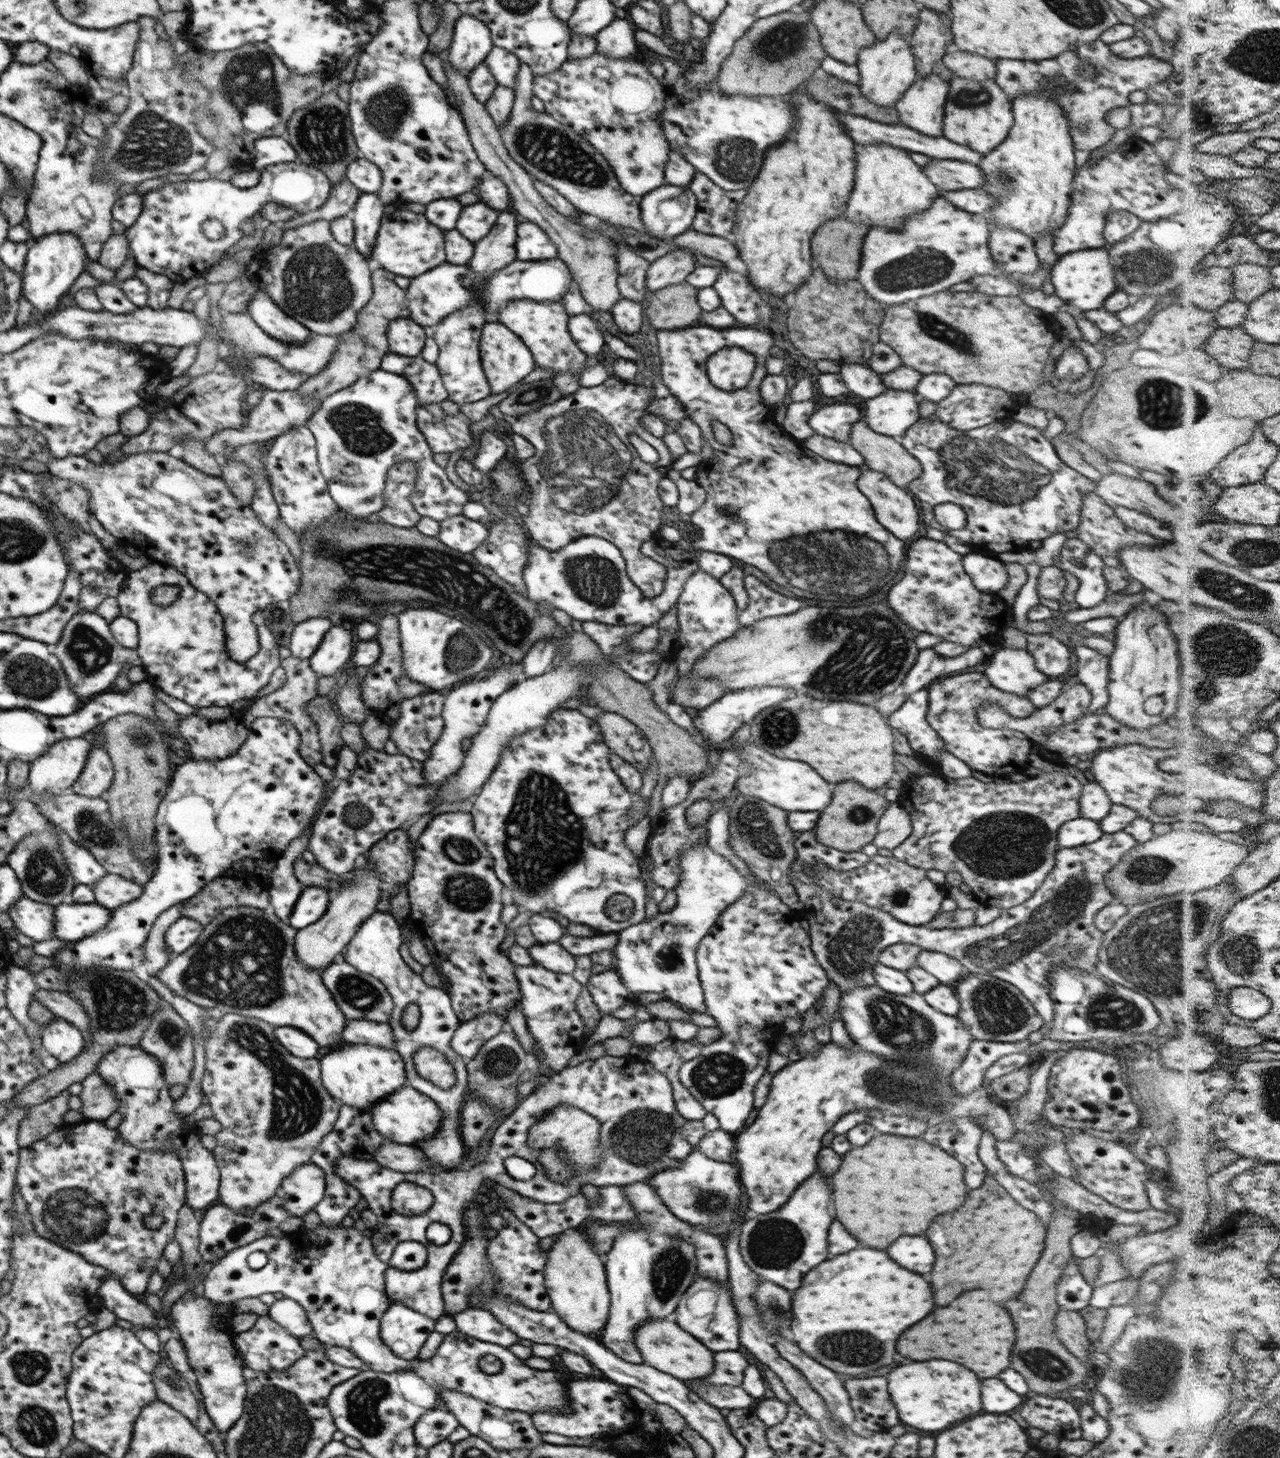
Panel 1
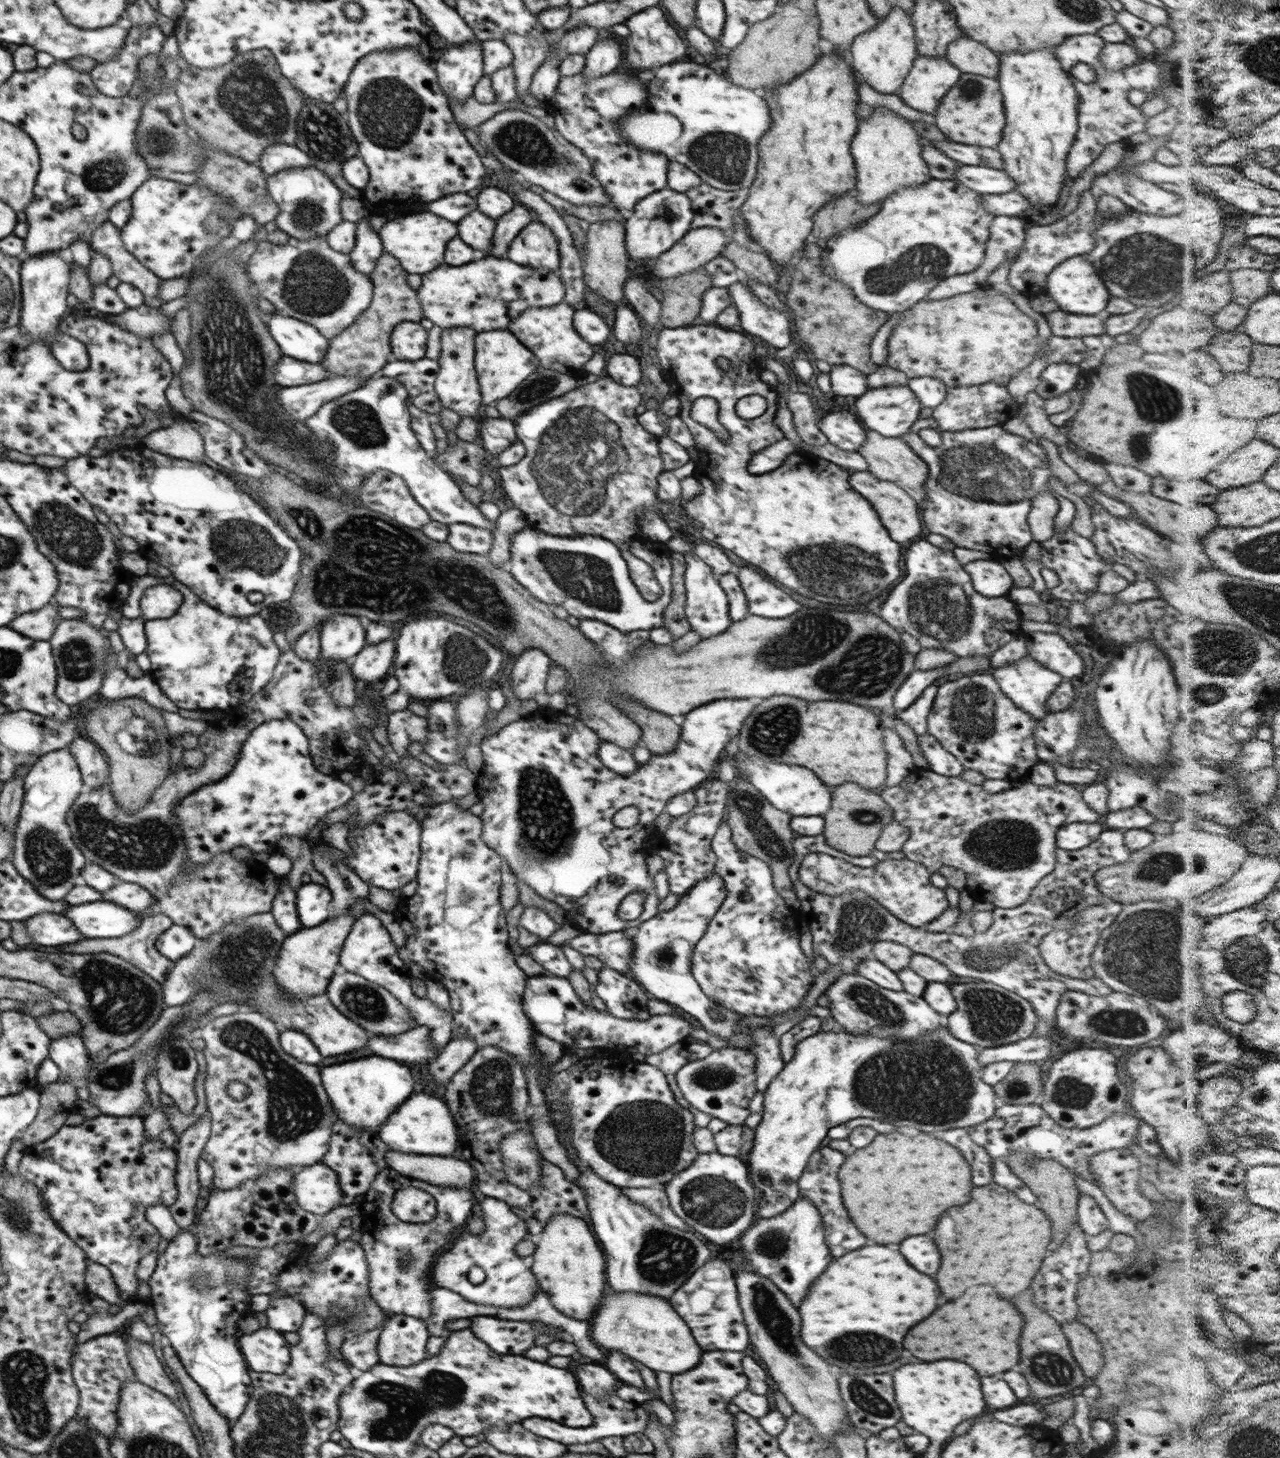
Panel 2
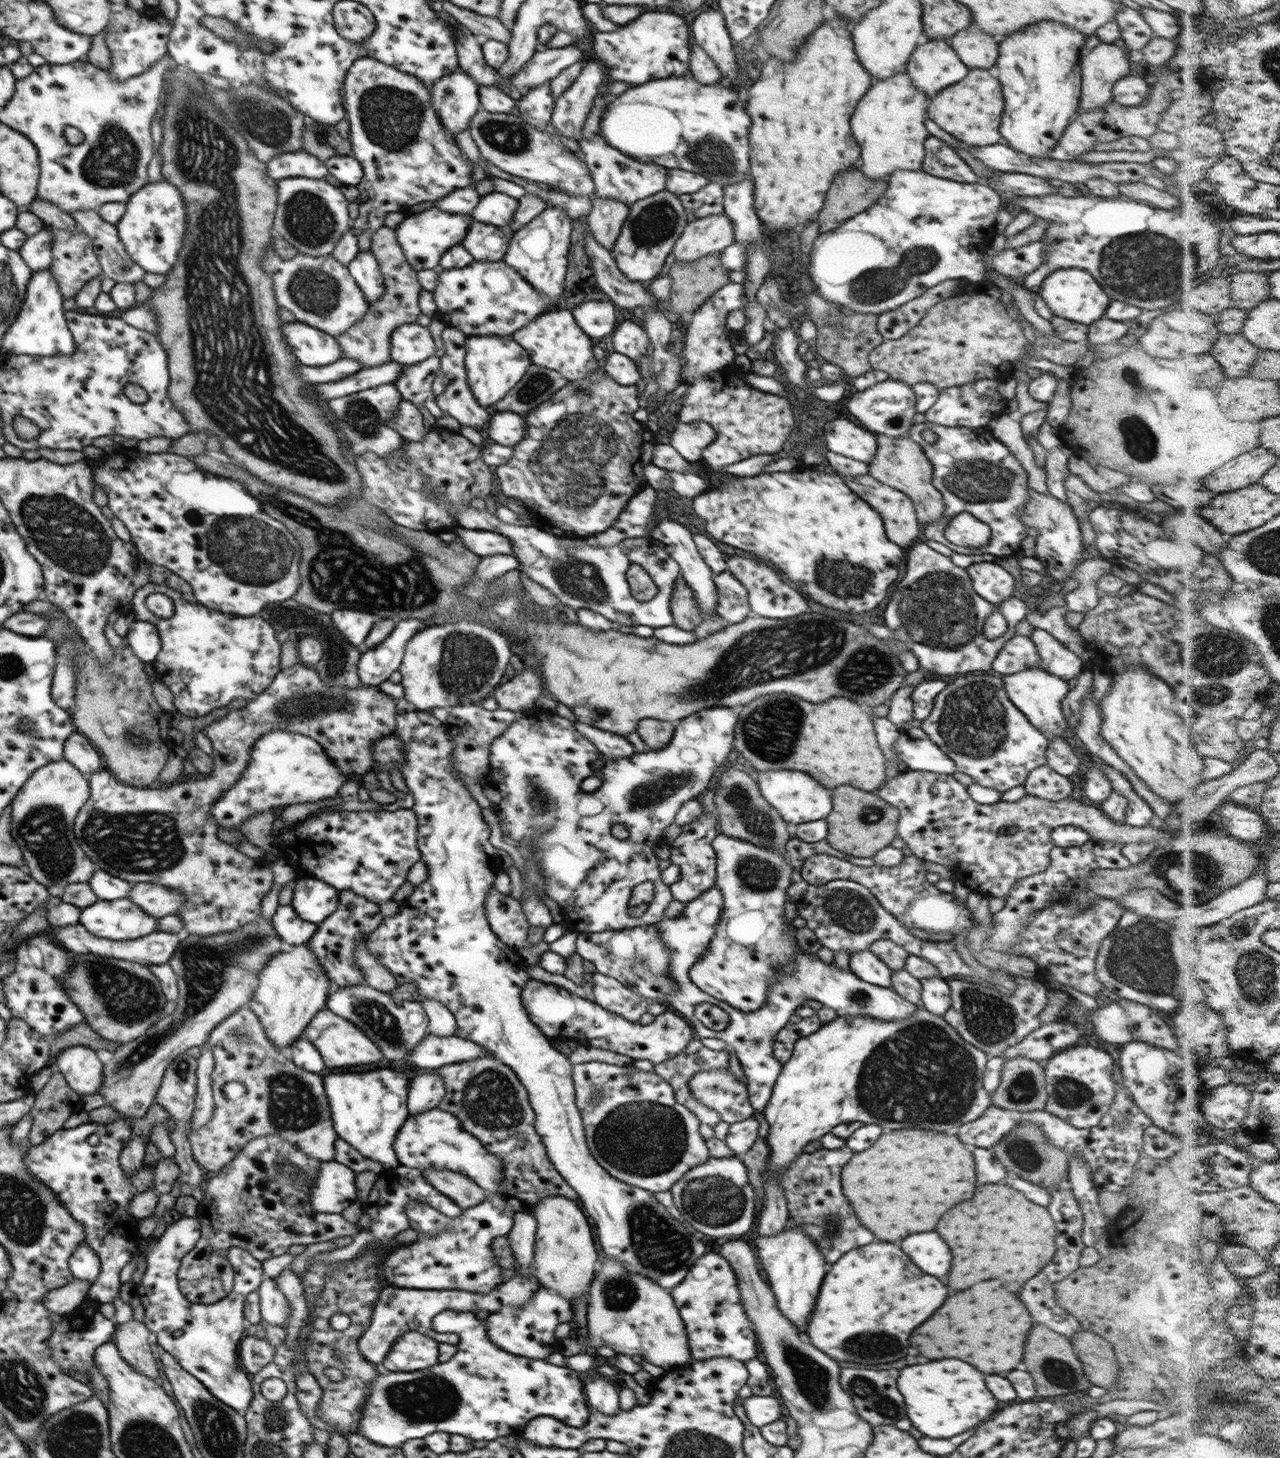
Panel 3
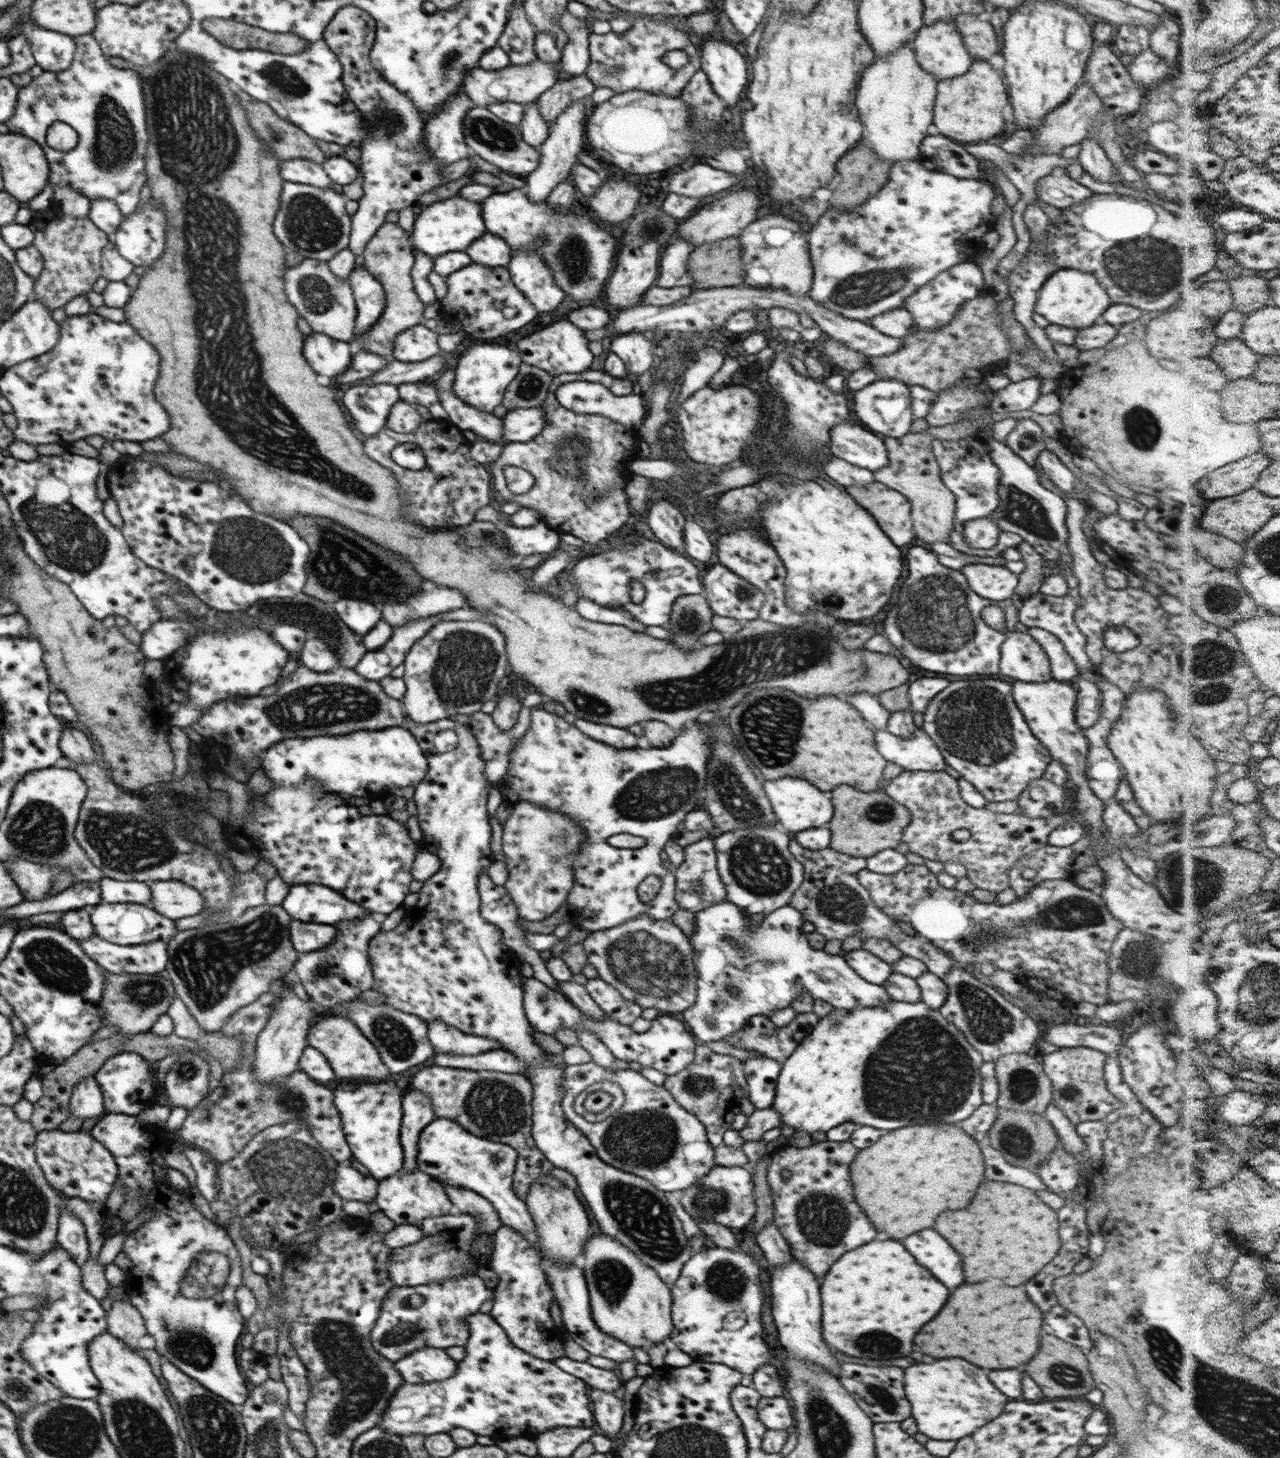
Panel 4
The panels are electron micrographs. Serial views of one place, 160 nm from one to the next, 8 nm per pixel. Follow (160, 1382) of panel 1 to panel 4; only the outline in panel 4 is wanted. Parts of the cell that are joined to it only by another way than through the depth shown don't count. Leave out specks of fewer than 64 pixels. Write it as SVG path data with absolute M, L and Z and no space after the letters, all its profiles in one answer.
M126 1300L112 1301L106 1310L106 1331L120 1341L126 1342L135 1352L137 1338L146 1334L139 1311Z

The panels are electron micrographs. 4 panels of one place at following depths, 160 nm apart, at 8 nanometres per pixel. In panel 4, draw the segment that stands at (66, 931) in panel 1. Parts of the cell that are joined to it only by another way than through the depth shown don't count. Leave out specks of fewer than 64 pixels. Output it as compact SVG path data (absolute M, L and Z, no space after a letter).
M131 902L120 904L100 903L89 911L89 924L93 928L93 934L106 942L120 946L145 945L155 941L161 941L168 945L175 936L175 921L169 920L157 914L155 910L144 905Z

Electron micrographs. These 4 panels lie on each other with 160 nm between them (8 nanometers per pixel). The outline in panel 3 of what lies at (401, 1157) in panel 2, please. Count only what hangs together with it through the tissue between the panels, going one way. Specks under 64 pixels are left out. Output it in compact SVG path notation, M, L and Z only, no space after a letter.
M425 1169L421 1172L435 1190L450 1198L461 1209L481 1204L487 1195L482 1188L462 1174L445 1169Z

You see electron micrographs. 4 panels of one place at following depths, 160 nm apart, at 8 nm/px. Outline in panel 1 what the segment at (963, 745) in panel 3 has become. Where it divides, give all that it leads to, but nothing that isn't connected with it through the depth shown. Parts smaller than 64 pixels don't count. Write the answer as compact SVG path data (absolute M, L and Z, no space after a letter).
M959 672L926 688L928 707L926 721L939 735L944 750L955 758L962 760L971 770L978 770L988 775L1003 775L1006 778L1021 778L1027 770L1027 756L1034 751L1033 743L1022 732L1009 728L994 729L982 727L977 722L976 710L984 700L998 704L1013 718L1026 718L1035 707L1027 698L1017 698L1016 694L1003 694L987 681L987 677L979 672Z

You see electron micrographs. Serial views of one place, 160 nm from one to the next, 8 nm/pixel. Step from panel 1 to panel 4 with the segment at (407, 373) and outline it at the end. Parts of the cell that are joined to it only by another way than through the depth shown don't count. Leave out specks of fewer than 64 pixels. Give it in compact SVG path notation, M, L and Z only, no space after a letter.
M422 379L417 382L403 382L398 384L399 399L413 406L420 404L431 413L432 420L447 419L445 410L441 408L437 400L437 391L432 379Z

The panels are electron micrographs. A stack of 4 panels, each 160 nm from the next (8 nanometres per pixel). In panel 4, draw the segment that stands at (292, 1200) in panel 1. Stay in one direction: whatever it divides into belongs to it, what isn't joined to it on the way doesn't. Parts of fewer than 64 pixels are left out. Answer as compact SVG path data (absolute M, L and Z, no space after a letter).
M348 1163L337 1164L336 1179L333 1180L333 1192L342 1200L371 1202L376 1195L377 1181L371 1175L363 1175Z

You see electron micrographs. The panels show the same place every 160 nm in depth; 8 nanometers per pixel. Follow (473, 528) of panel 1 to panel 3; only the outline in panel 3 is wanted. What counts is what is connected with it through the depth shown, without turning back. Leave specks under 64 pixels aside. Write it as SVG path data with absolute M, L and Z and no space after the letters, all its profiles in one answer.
M455 526L452 533L457 536L463 547L479 557L493 556L494 554L513 554L511 542L490 530L469 530Z

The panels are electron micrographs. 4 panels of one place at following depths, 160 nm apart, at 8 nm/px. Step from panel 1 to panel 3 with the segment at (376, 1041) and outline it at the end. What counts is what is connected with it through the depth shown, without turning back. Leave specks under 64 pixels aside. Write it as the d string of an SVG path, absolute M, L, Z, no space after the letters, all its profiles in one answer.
M428 1034L417 1043L408 1054L406 1060L417 1068L438 1069L439 1067L475 1060L476 1058L490 1058L490 1054L478 1044L455 1035L435 1036Z

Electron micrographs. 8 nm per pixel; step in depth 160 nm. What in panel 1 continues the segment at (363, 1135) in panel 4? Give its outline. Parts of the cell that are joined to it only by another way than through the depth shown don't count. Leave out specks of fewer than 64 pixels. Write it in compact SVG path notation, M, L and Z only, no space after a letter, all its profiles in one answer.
M365 1044L343 1046L318 1059L320 1081L333 1100L369 1112L370 1106L400 1088L406 1082L404 1062L399 1053L390 1048Z

